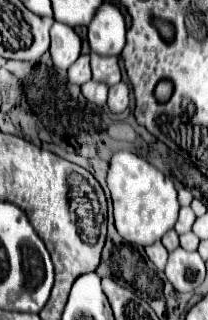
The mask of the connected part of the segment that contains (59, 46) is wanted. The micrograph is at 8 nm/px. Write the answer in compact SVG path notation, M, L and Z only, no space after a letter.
M55 23L51 27L51 59L55 67L67 69L75 63L75 59L81 55L81 39L77 33L63 23Z

